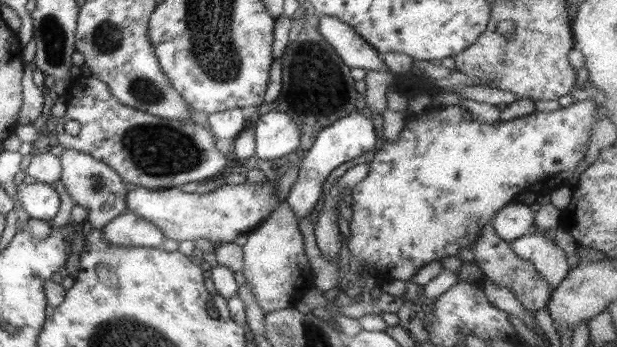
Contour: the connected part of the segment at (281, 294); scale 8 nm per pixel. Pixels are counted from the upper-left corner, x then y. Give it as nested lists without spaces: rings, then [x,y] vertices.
[[[286,200],[276,205],[276,209],[258,227],[246,234],[246,243],[241,248],[241,273],[244,281],[250,283],[248,287],[252,289],[256,305],[264,313],[299,306],[302,295],[314,286],[310,264],[304,253],[302,234]]]

